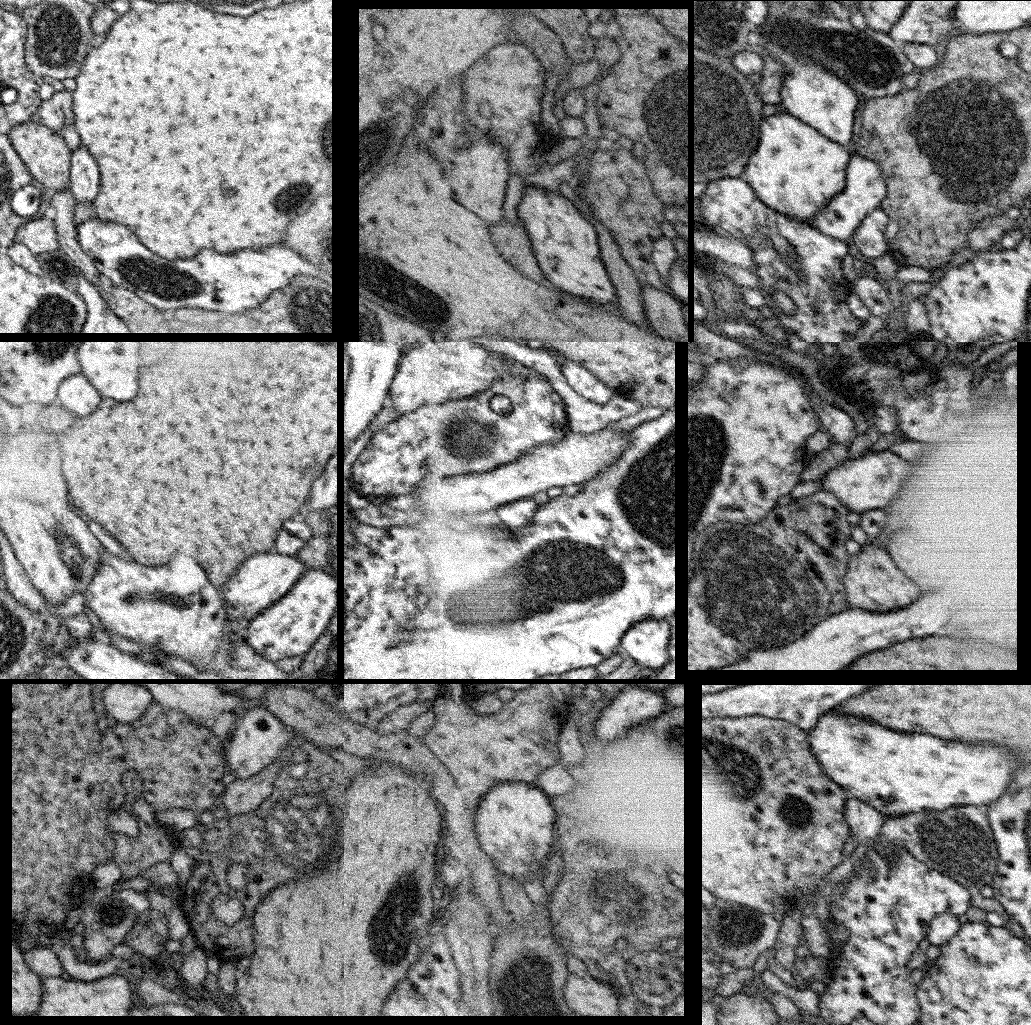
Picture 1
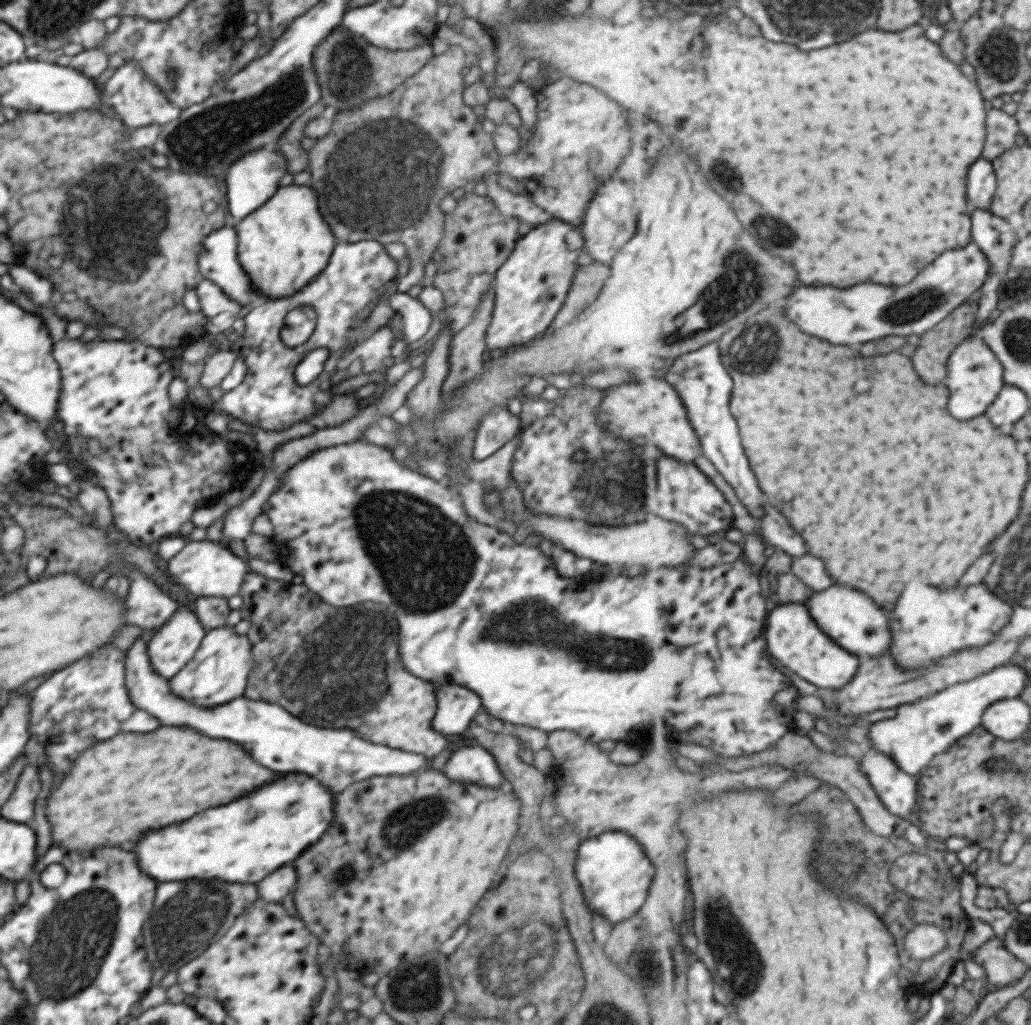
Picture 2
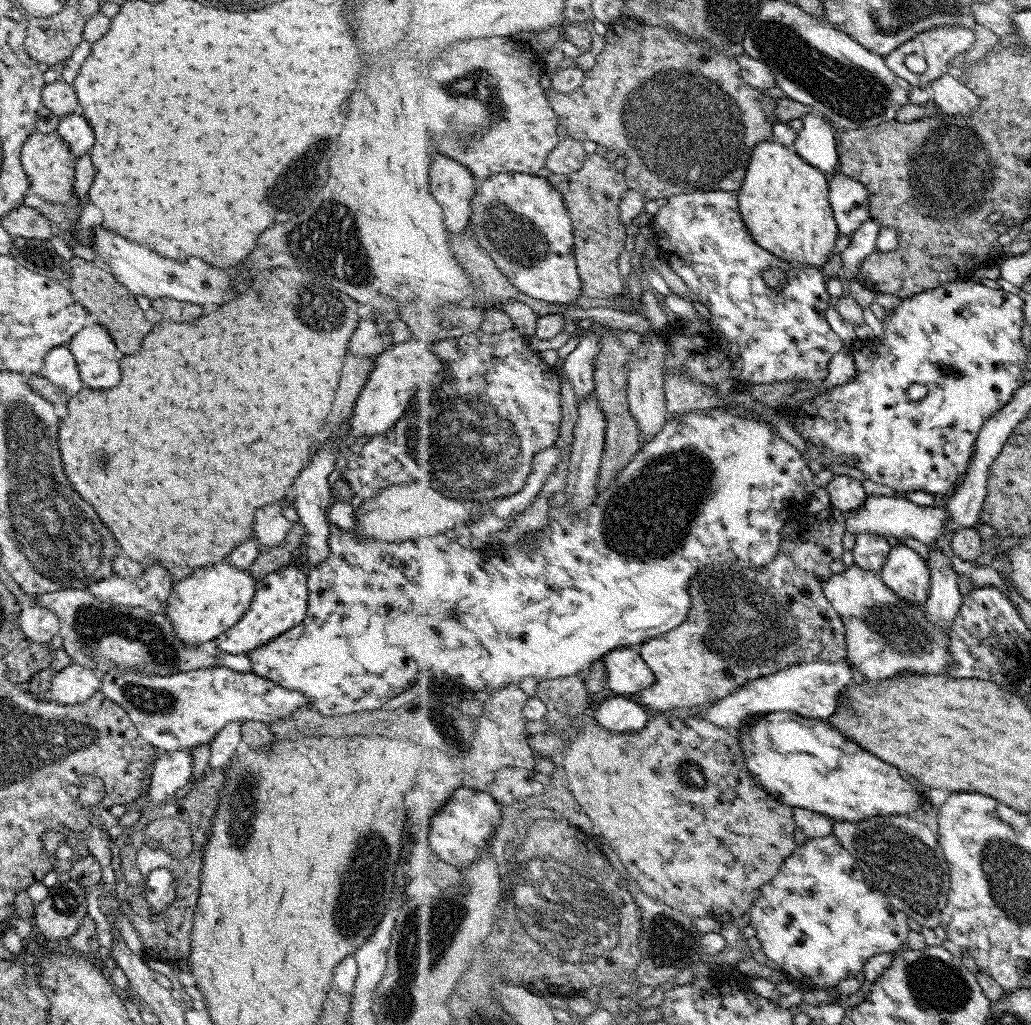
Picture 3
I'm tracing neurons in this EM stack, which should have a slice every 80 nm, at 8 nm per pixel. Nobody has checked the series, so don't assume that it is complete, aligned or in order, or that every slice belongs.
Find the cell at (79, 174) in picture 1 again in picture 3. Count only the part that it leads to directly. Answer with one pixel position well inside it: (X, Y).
(79, 135)

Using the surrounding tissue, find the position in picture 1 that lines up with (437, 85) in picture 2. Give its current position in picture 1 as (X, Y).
(642, 38)

